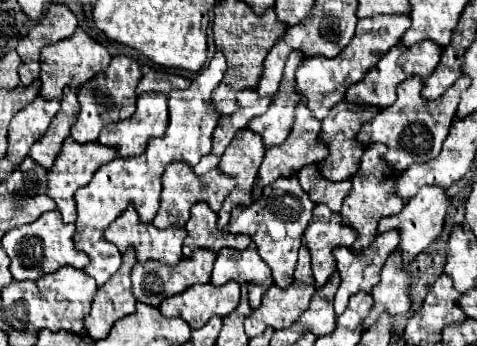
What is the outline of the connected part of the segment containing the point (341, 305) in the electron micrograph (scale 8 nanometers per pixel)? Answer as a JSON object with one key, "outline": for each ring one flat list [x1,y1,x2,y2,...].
{"outline":[[389,230,385,234,379,234,375,242,361,252,353,252,347,246,335,248,337,258,337,270,341,274,341,284,335,294,335,314,343,314,347,308,349,296,355,292,369,292,377,282,383,264,387,258,397,250,399,246,399,232]]}

